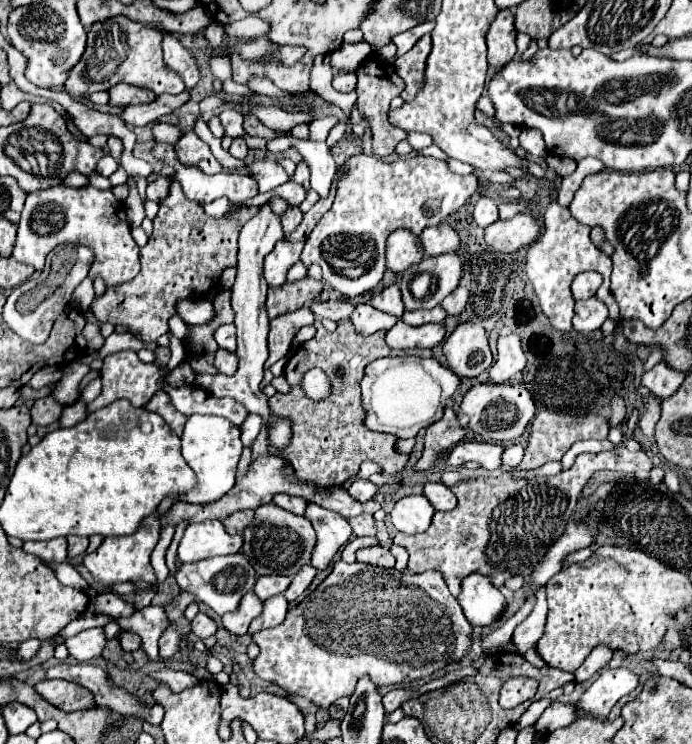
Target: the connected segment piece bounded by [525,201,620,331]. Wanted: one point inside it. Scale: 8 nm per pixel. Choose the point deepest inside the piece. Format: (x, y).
(564, 249)

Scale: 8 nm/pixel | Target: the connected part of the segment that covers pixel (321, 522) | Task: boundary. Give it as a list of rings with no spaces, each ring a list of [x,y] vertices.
[[[309,503],[305,517],[317,531],[317,545],[311,553],[311,565],[323,571],[333,561],[335,553],[349,541],[351,527],[339,513],[317,507],[315,503]]]

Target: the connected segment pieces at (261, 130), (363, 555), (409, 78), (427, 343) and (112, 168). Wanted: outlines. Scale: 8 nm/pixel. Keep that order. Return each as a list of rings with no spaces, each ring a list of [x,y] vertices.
[[[247,115],[243,127],[245,127],[245,133],[255,135],[255,137],[263,137],[263,139],[267,139],[267,141],[287,135],[285,131],[273,131],[273,129],[267,129],[267,127],[265,127],[265,125],[255,117],[255,115]]]
[[[377,545],[377,547],[367,547],[367,549],[359,549],[357,551],[357,561],[361,563],[369,563],[369,565],[377,565],[377,567],[395,567],[395,557],[391,555],[389,549]]]
[[[423,35],[423,39],[411,51],[407,51],[401,59],[395,61],[395,71],[405,81],[405,89],[401,93],[405,101],[413,99],[413,95],[419,91],[423,83],[425,59],[429,53],[431,53],[431,35]]]
[[[401,319],[387,331],[387,343],[393,349],[433,349],[445,339],[445,327],[441,323],[433,325],[421,325],[421,327],[411,327],[403,323]]]
[[[103,157],[103,159],[99,159],[99,163],[97,163],[97,173],[101,173],[103,177],[109,177],[111,173],[115,173],[119,169],[119,165],[117,165],[117,161],[113,159],[113,157]]]

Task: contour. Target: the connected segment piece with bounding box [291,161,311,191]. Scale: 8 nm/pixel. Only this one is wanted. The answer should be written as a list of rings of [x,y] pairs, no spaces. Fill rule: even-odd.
[[[304,161],[299,162],[296,165],[296,170],[294,175],[291,177],[293,181],[301,184],[307,191],[310,187],[310,169]]]

